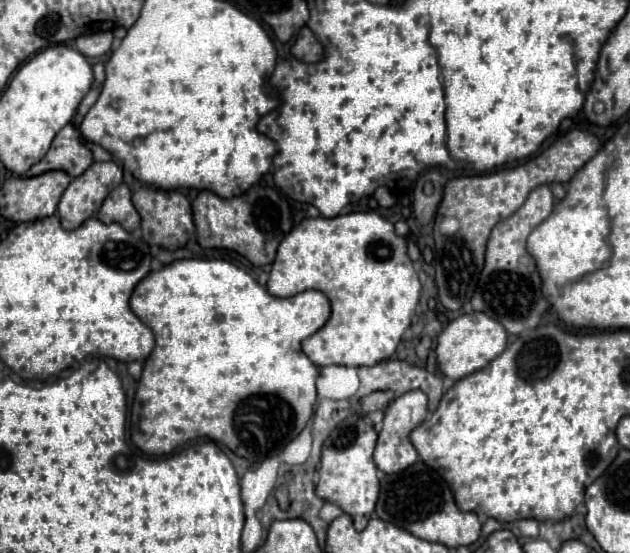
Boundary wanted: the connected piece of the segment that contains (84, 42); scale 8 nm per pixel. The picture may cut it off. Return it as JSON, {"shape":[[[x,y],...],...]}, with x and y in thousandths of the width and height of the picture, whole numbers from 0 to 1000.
{"shape":[[[159,56],[146,63],[133,63],[121,71],[121,89],[133,96],[137,103],[162,103],[175,92],[178,85],[178,60],[175,56]]]}

